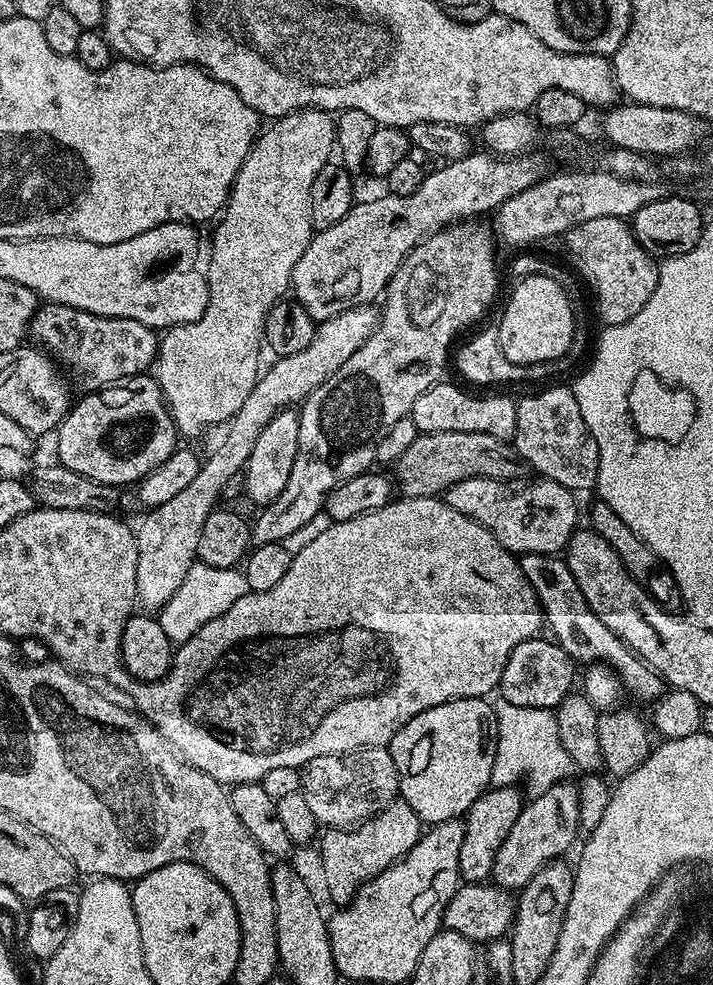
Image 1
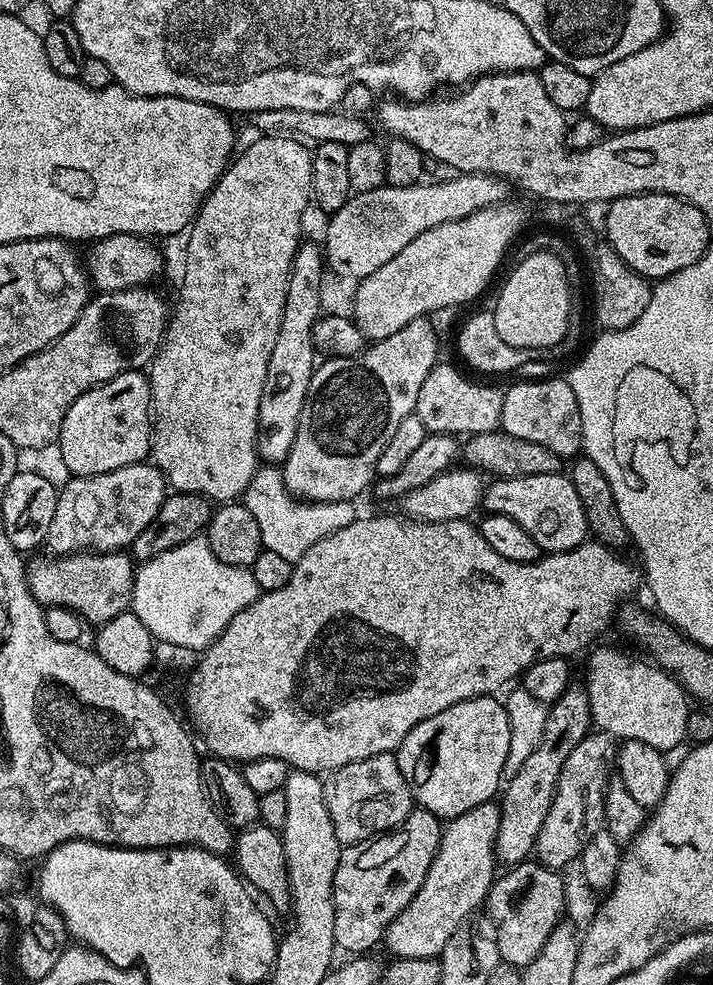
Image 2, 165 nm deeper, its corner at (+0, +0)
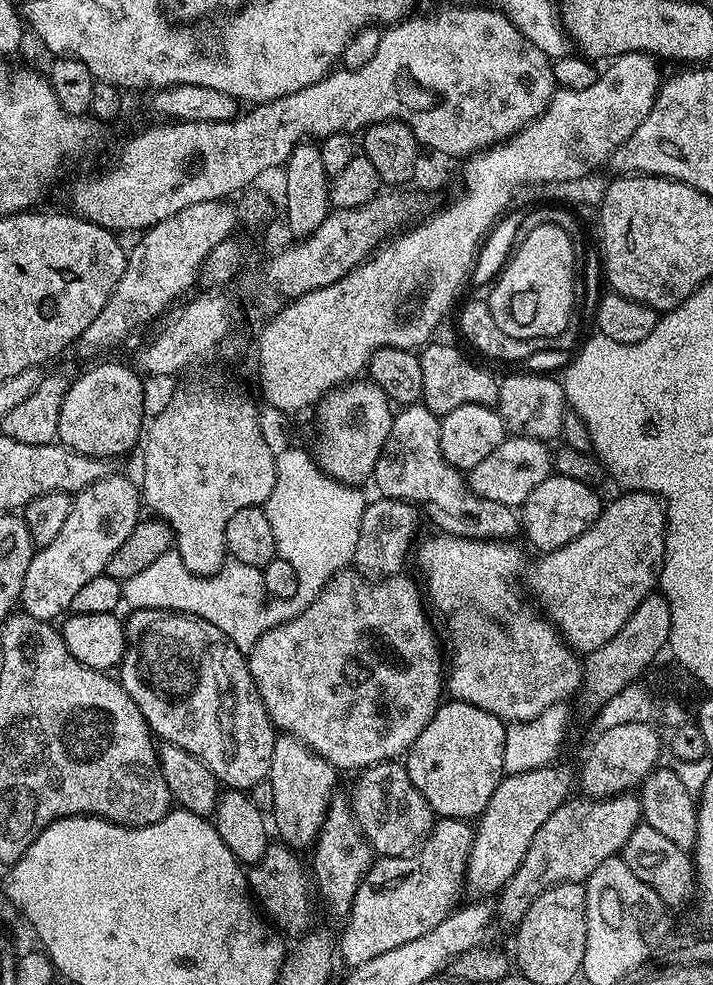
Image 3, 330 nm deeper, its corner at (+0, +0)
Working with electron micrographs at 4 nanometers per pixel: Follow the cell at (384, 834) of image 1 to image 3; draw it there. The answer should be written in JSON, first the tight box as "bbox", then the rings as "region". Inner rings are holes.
{"bbox":[338,816,474,969],"region":[[[449,816],[437,819],[432,831],[423,837],[422,843],[407,856],[381,856],[368,869],[358,890],[354,894],[352,908],[348,911],[344,933],[338,936],[338,956],[348,963],[349,969],[370,962],[370,958],[378,958],[386,954],[386,950],[394,950],[397,946],[406,946],[406,942],[414,942],[414,938],[422,938],[422,934],[430,934],[434,926],[438,926],[457,907],[460,892],[465,891],[464,875],[468,869],[468,855],[472,849],[474,828],[469,821],[455,820]]]}

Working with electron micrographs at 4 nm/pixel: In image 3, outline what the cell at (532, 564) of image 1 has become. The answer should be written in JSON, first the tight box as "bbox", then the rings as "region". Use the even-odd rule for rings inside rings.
{"bbox":[374,402,522,541],"region":[[[423,402],[401,407],[393,415],[386,446],[376,463],[374,485],[381,497],[389,500],[406,500],[419,506],[437,524],[441,533],[461,536],[467,540],[515,541],[522,532],[517,509],[490,502],[490,498],[473,496],[463,490],[465,477],[460,469],[450,466],[440,449],[440,421]]]}

